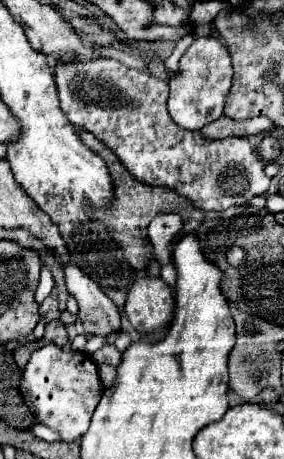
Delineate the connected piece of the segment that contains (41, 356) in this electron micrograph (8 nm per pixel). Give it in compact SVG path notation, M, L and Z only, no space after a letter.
M47 342L31 354L19 388L23 402L33 412L35 420L55 430L61 436L61 442L75 442L87 432L93 410L103 396L97 364L85 352L73 352L55 342Z

